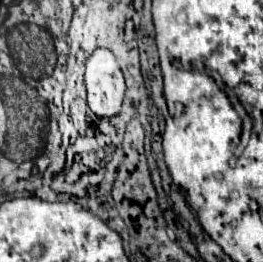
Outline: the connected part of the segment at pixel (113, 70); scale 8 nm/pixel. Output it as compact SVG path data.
M94 50L94 54L86 62L84 82L88 90L88 106L98 120L120 114L126 84L116 56L110 50Z

